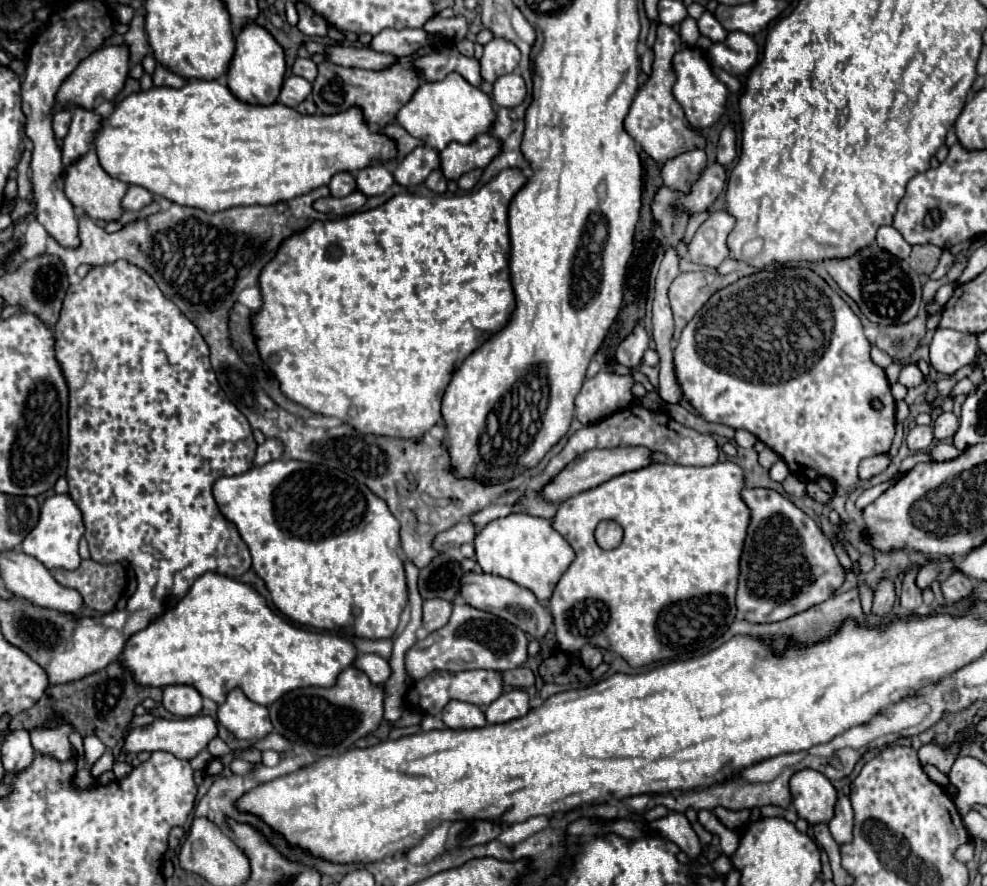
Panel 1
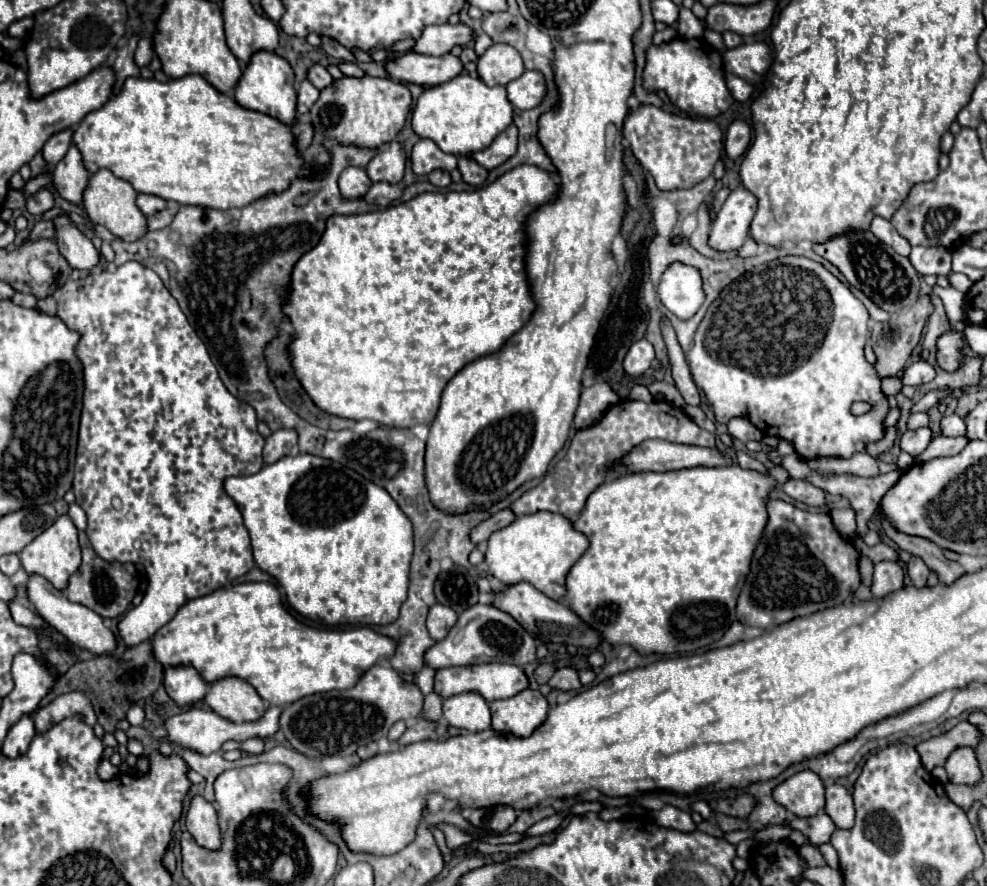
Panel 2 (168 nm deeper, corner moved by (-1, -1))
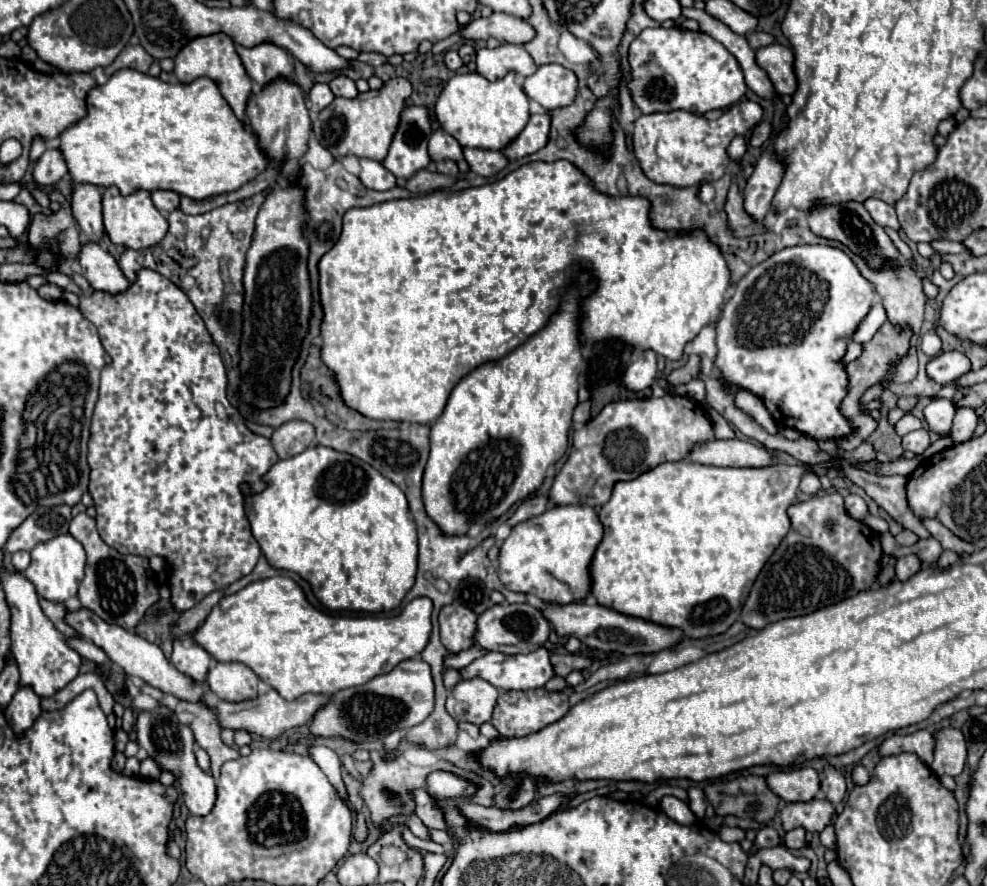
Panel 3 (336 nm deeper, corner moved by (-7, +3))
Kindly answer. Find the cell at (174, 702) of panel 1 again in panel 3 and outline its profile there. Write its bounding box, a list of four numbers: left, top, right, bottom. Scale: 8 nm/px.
[170,638,212,684]

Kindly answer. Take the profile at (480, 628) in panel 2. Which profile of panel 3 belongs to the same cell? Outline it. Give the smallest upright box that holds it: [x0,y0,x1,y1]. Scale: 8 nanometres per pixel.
[474,604,550,654]

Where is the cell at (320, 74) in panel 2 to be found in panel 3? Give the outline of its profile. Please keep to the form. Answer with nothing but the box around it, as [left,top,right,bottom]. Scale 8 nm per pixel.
[330,76,358,98]

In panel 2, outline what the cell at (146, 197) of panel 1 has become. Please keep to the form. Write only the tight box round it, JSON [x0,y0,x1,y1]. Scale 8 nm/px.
[138,194,166,216]

